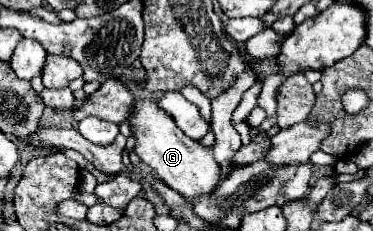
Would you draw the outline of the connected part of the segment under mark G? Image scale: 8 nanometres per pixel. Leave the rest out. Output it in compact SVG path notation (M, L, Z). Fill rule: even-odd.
M136 102L130 124L136 136L134 152L138 154L138 158L146 162L158 174L160 180L164 180L172 190L180 192L186 200L210 196L226 178L222 176L214 156L200 142L186 138L186 134L180 132L180 128L170 120L170 116L166 116L166 112L158 108L156 102Z

